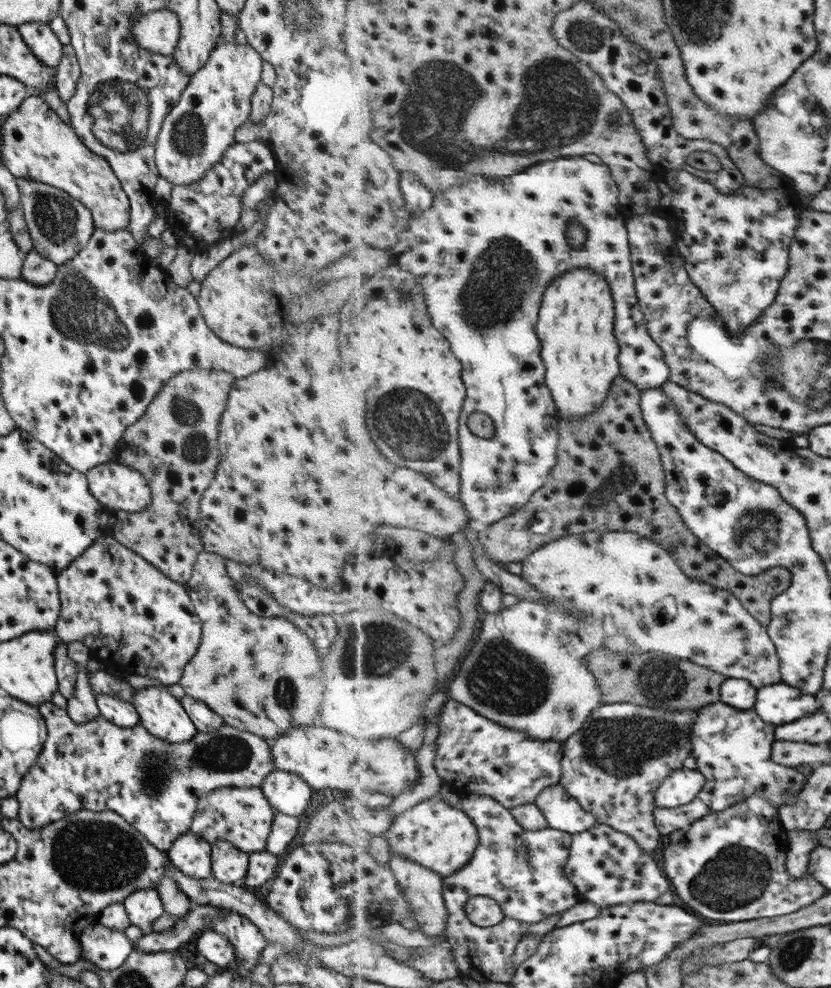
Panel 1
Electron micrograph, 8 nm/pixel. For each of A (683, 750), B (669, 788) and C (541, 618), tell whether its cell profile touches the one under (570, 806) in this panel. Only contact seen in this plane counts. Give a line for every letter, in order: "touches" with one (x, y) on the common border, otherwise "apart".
A: touches (579, 802)
B: apart
C: apart

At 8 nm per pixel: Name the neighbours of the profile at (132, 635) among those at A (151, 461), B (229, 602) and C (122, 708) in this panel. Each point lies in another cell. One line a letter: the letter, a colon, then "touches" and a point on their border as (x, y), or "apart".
A: touches (144, 559)
B: touches (199, 628)
C: apart

